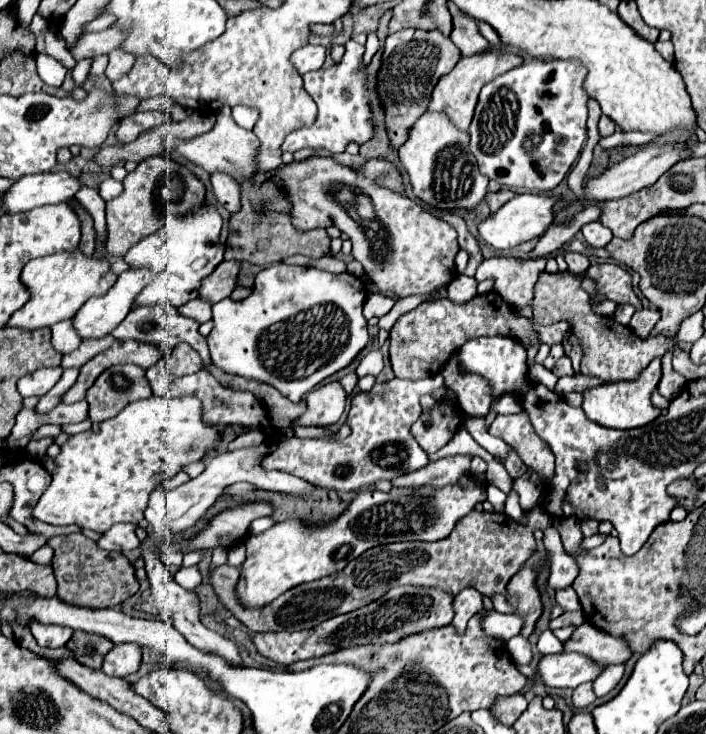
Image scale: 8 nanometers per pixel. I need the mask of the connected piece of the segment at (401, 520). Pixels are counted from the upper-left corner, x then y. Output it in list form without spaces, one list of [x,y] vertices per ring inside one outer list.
[[[471,474],[445,488],[393,488],[391,492],[367,488],[353,498],[345,514],[317,530],[311,530],[299,520],[279,522],[245,540],[247,560],[237,580],[237,598],[245,608],[263,608],[293,586],[343,570],[347,562],[373,546],[399,540],[441,540],[449,536],[459,518],[469,514],[485,498],[485,486],[477,484]]]

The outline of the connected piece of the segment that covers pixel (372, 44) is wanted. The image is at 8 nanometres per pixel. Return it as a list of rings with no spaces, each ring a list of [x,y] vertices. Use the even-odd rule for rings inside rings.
[[[373,32],[373,34],[369,34],[367,36],[367,44],[365,44],[365,54],[363,54],[363,63],[364,65],[368,65],[371,62],[371,58],[373,58],[373,54],[379,50],[379,40],[377,40],[377,34]],[[375,36],[375,38],[373,38]]]

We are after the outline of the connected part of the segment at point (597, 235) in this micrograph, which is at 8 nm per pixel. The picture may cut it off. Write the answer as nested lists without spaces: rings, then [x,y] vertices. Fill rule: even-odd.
[[[589,222],[581,228],[585,240],[589,246],[593,248],[603,248],[609,244],[609,240],[613,238],[613,234],[609,232],[609,228],[605,228],[601,222]]]

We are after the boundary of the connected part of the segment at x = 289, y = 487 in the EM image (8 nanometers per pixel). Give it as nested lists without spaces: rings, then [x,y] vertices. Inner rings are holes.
[[[265,440],[262,444],[256,447],[241,448],[235,452],[221,452],[217,454],[213,460],[209,460],[207,468],[193,480],[189,480],[187,484],[175,488],[175,490],[167,490],[165,494],[165,506],[167,506],[167,532],[161,534],[165,538],[165,542],[171,540],[171,534],[179,534],[191,526],[195,526],[195,522],[207,512],[207,508],[215,502],[215,498],[223,492],[225,486],[235,484],[235,482],[251,482],[257,488],[263,490],[277,490],[277,492],[289,492],[293,494],[295,490],[301,492],[313,492],[317,490],[315,484],[309,484],[307,480],[289,476],[287,472],[263,472],[261,470],[261,462],[265,455],[272,453],[278,446],[278,440]]]

